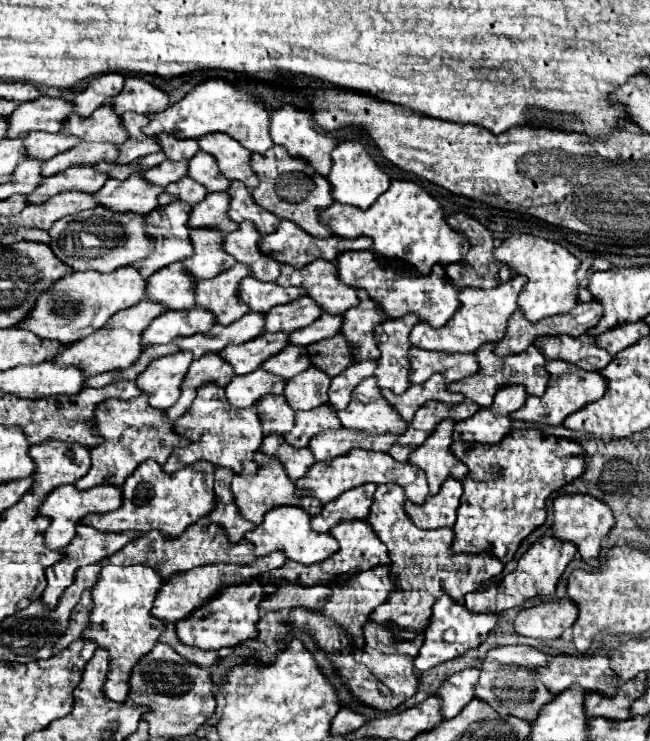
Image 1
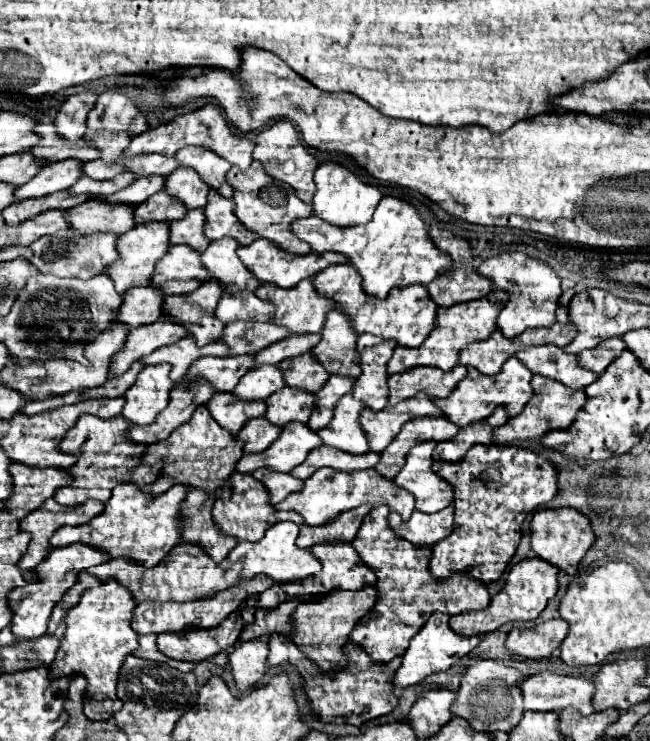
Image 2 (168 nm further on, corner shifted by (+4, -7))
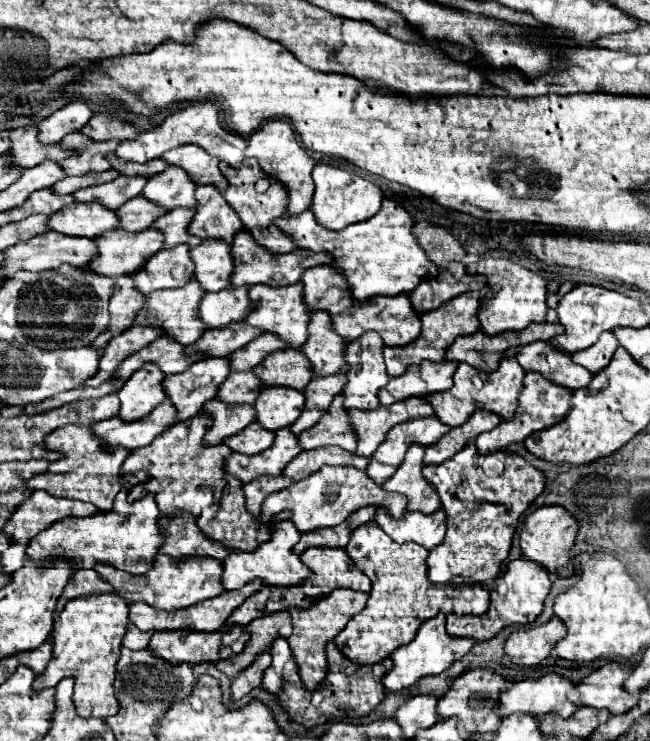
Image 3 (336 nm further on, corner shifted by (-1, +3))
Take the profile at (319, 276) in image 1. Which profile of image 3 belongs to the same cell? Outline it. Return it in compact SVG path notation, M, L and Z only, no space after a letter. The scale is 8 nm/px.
M297 282L293 286L267 286L267 284L255 284L253 288L249 288L249 296L253 300L253 312L245 318L247 324L261 328L263 332L273 332L279 338L283 338L285 342L289 342L291 348L299 348L309 332L309 320L311 320L311 310L305 304L305 296L303 296L303 282Z

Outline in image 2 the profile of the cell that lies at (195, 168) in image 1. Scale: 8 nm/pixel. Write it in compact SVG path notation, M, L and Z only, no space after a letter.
M178 166L164 184L164 190L172 196L178 198L186 210L196 210L196 208L204 208L206 206L206 196L208 196L208 186L200 180L200 176L196 176L196 172Z

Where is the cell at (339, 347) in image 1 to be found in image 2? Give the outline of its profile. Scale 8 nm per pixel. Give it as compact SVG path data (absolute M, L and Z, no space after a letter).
M302 354L296 358L288 358L278 364L278 368L284 374L284 384L298 390L308 390L310 394L316 394L320 386L328 380L328 372L320 366L320 362L312 354Z

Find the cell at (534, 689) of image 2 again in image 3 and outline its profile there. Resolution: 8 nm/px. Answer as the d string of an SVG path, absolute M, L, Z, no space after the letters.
M549 672L535 680L513 682L511 688L501 694L501 714L509 716L521 712L541 716L557 712L559 716L569 718L577 710L577 706L567 700L567 692L573 688L575 684L557 672Z

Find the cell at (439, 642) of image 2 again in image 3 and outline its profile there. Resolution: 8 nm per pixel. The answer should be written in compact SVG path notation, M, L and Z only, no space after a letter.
M439 612L435 618L429 618L425 620L425 624L421 624L417 636L397 648L397 652L393 652L391 660L393 660L393 668L391 672L383 678L383 686L389 690L389 692L399 692L399 690L405 690L409 686L413 686L419 678L423 676L433 676L433 674L441 674L443 670L447 670L455 660L463 658L471 648L473 648L475 640L469 640L469 638L459 638L459 636L451 636L447 630L445 630L445 614Z

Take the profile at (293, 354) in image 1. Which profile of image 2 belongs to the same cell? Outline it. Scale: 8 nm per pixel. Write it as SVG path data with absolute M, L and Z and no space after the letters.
M260 366L244 374L244 378L240 378L232 394L236 394L236 398L240 398L242 402L256 402L256 400L266 400L270 394L274 394L280 388L284 388L284 378L280 368Z

